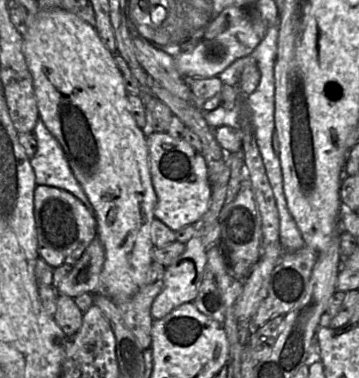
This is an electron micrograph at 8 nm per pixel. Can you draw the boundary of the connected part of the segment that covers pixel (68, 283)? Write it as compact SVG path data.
M96 237L56 287L59 295L74 298L82 293L104 293L100 279L104 261L105 250Z

